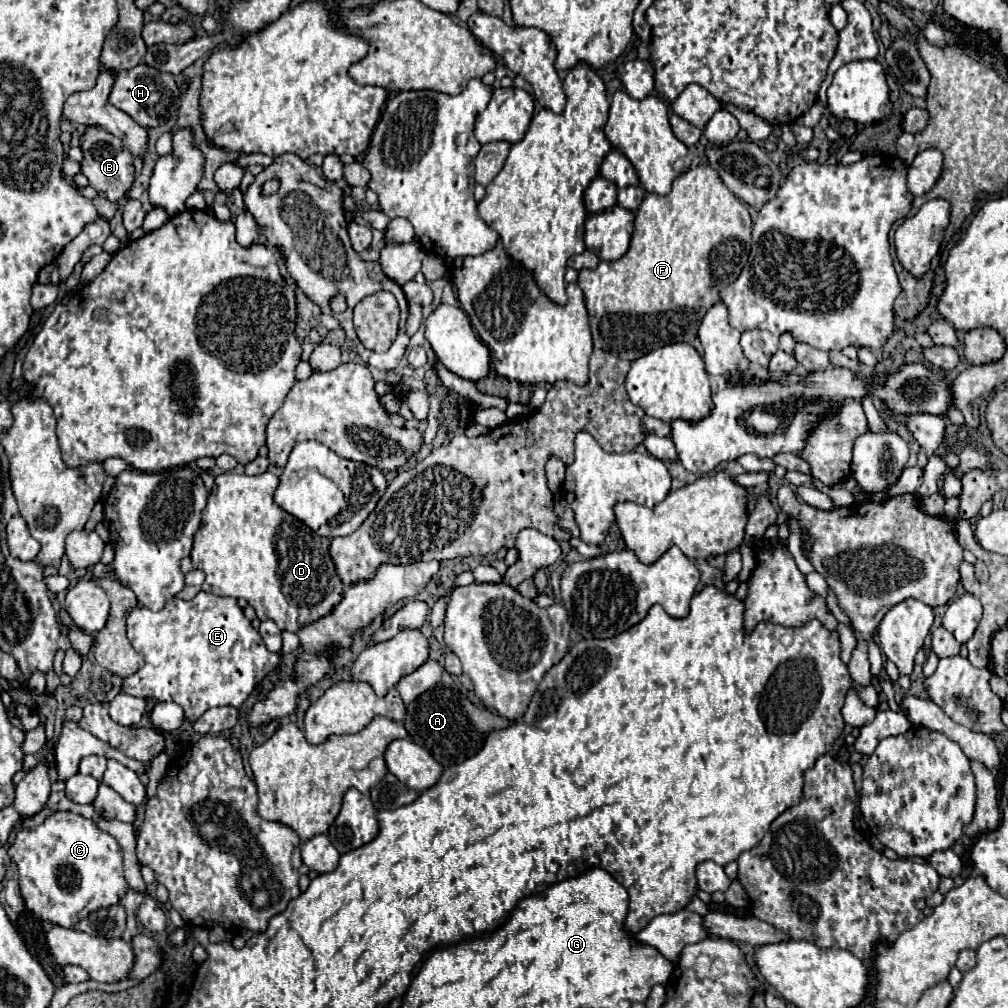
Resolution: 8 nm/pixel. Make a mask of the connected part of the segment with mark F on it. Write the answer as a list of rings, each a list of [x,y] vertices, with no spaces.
[[[698,164],[696,168],[690,168],[688,172],[680,174],[674,184],[672,184],[672,192],[666,194],[666,196],[658,196],[658,194],[648,194],[638,212],[636,212],[636,228],[634,228],[634,234],[632,234],[632,242],[630,242],[630,248],[628,252],[620,258],[620,260],[614,260],[614,262],[600,262],[596,270],[588,270],[584,268],[578,276],[578,286],[582,288],[584,292],[584,300],[586,300],[586,308],[588,308],[588,316],[590,316],[590,328],[592,328],[592,338],[594,338],[594,348],[598,350],[606,350],[606,352],[612,352],[620,358],[626,358],[626,360],[636,360],[644,354],[648,354],[650,350],[656,350],[660,346],[666,346],[666,344],[674,344],[674,342],[690,342],[696,338],[696,330],[700,326],[700,320],[704,318],[708,306],[714,306],[720,298],[718,298],[718,292],[732,284],[744,264],[748,262],[748,254],[750,254],[750,246],[752,246],[752,238],[750,238],[750,232],[752,232],[752,220],[750,220],[750,212],[748,208],[744,206],[744,202],[740,198],[736,198],[722,182],[722,178],[716,174],[716,170],[710,166],[710,164]]]

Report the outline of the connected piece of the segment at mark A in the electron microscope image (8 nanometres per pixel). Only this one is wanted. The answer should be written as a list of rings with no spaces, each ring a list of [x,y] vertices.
[[[438,684],[432,690],[424,692],[412,704],[408,704],[408,712],[404,718],[404,726],[406,726],[410,740],[416,742],[418,746],[422,746],[424,750],[428,750],[434,756],[434,760],[438,764],[442,764],[444,768],[460,764],[466,758],[474,756],[482,748],[486,736],[492,730],[506,728],[508,724],[510,722],[506,718],[502,718],[500,714],[490,712],[488,708],[474,706],[468,700],[466,690],[460,684],[458,686],[456,684],[454,686]]]

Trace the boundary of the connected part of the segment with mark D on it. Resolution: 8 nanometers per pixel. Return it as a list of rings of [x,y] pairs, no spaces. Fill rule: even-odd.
[[[224,472],[216,476],[214,488],[208,496],[208,506],[202,510],[202,524],[194,536],[190,552],[192,566],[206,574],[202,584],[204,592],[216,596],[244,598],[256,610],[260,620],[274,620],[282,632],[298,632],[302,626],[314,624],[328,616],[344,598],[344,584],[336,574],[336,566],[328,552],[330,540],[318,536],[304,522],[284,512],[274,504],[272,496],[278,488],[278,476],[264,472],[260,476],[246,476]],[[280,592],[286,602],[280,602]]]

